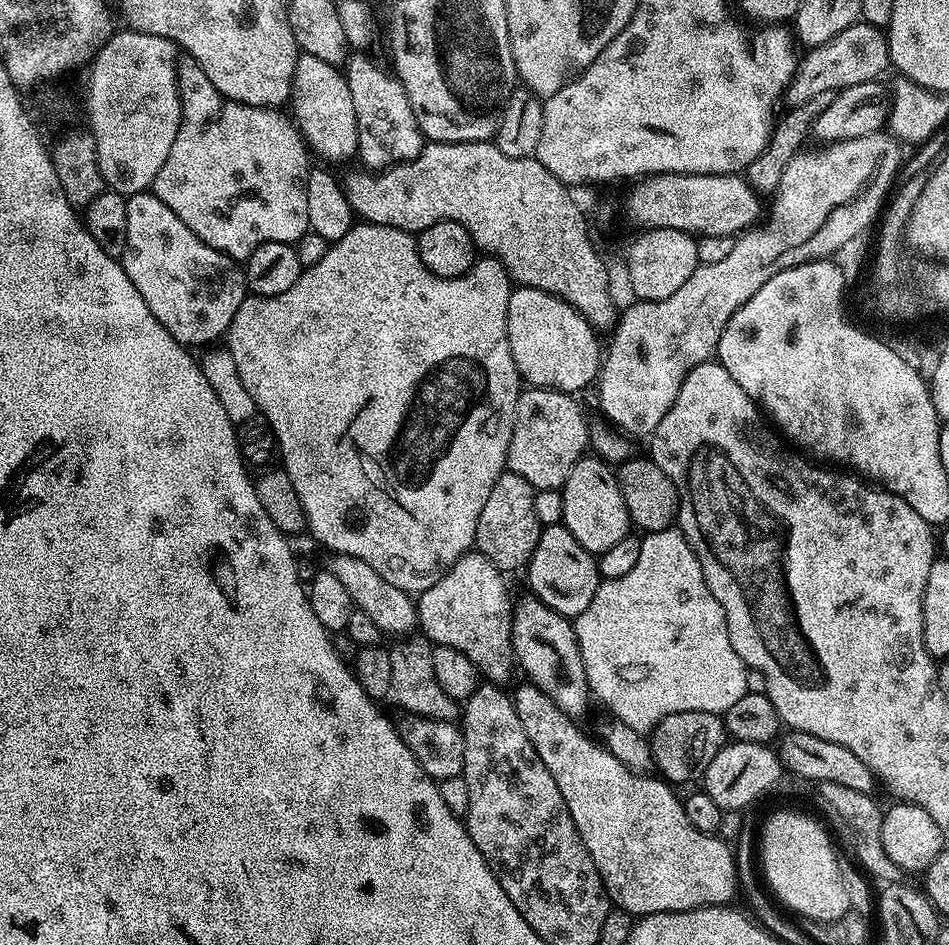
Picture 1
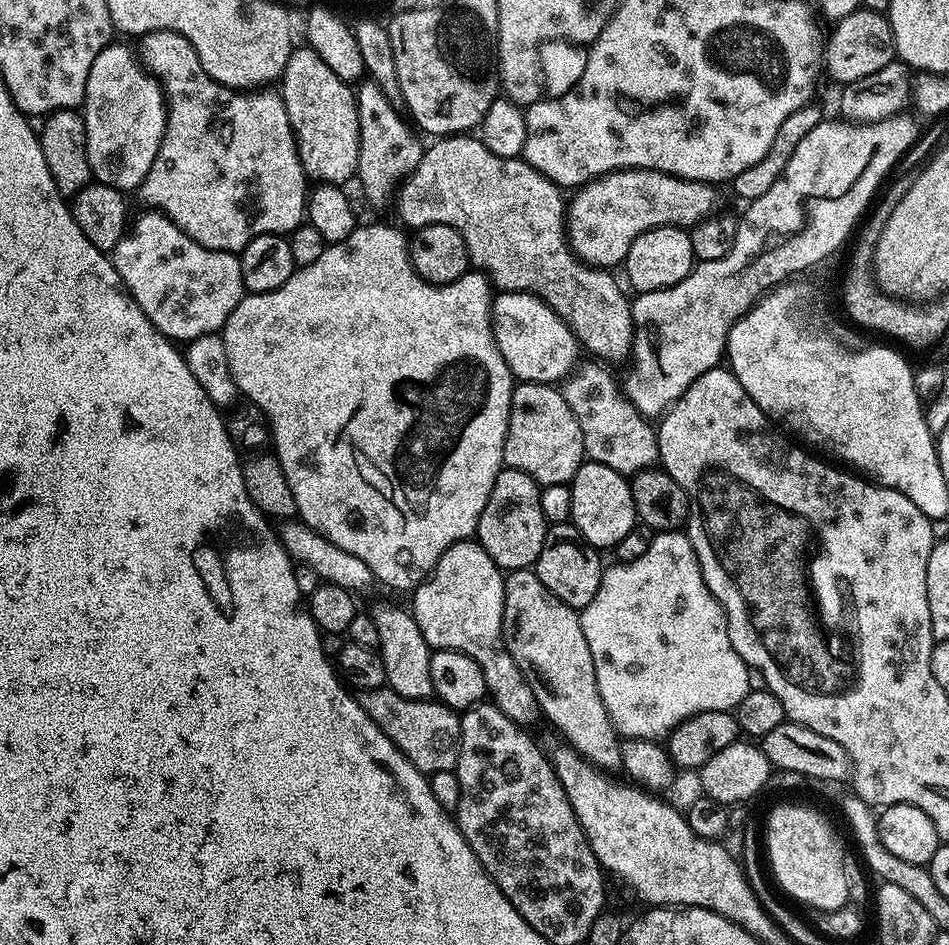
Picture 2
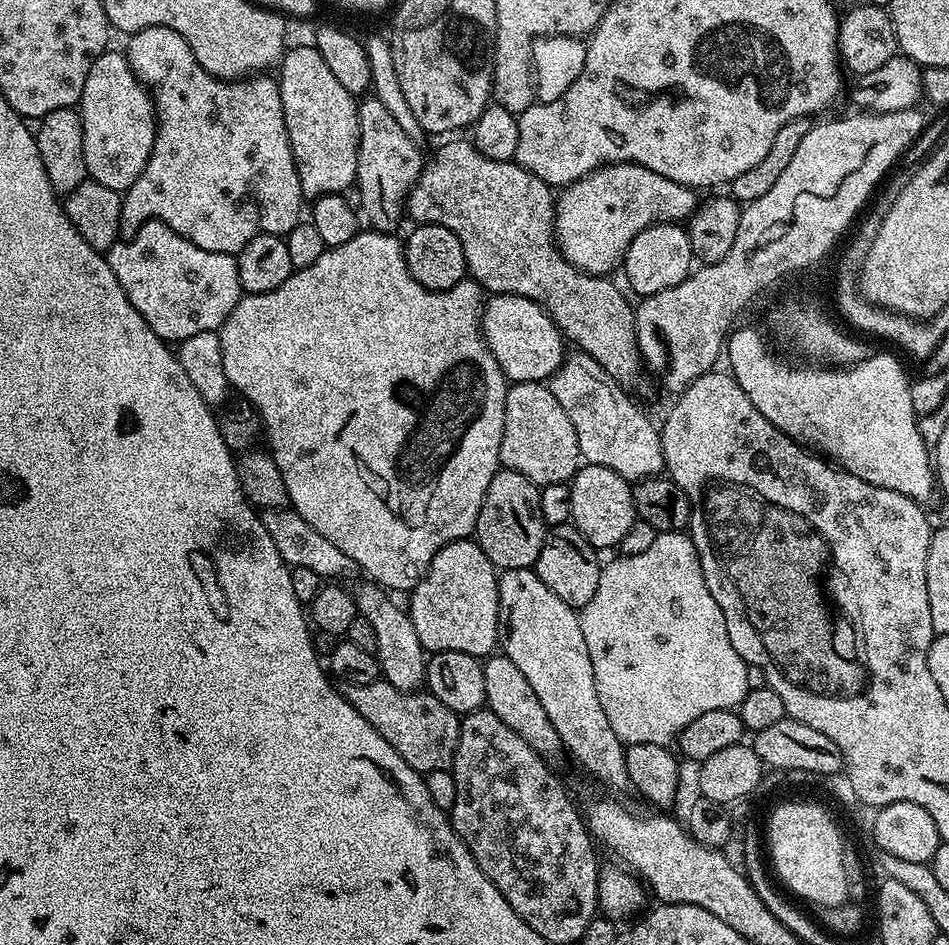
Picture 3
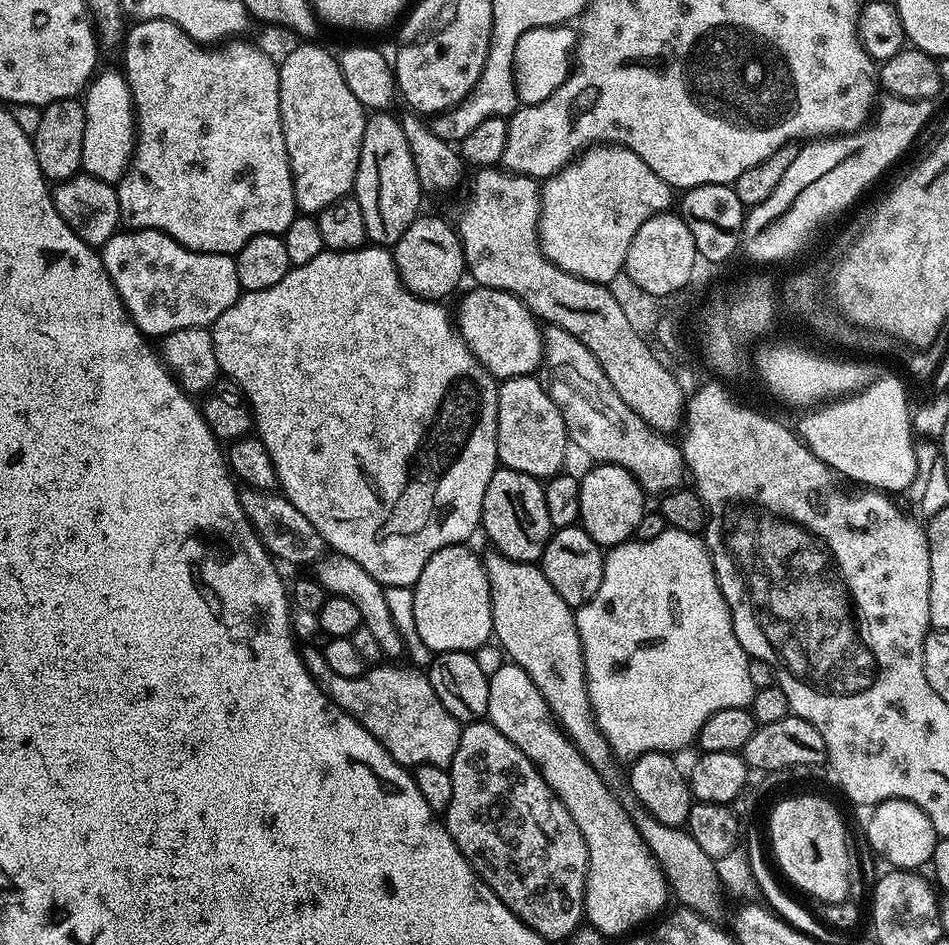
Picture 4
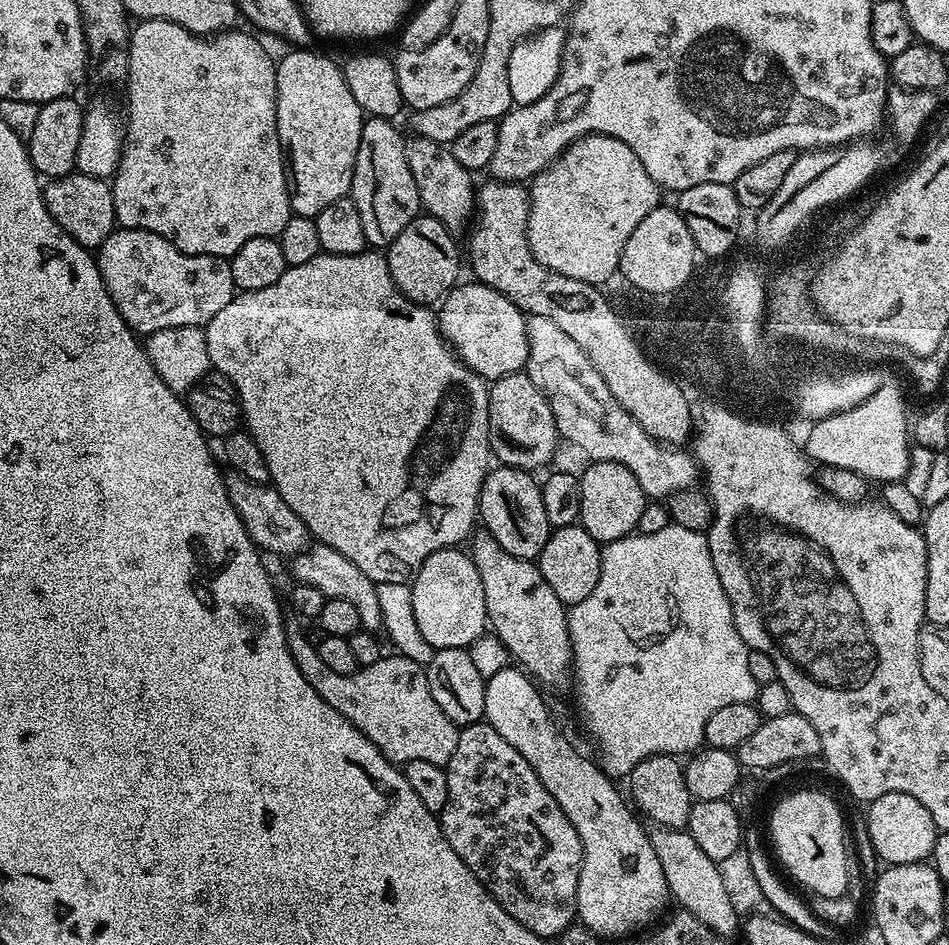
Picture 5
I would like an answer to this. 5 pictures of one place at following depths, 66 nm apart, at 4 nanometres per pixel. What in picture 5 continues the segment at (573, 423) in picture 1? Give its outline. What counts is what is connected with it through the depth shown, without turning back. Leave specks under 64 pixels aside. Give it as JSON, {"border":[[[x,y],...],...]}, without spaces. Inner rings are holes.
{"border":[[[523,371],[515,372],[509,376],[495,381],[490,388],[490,448],[501,465],[509,468],[523,468],[525,470],[537,470],[543,464],[552,460],[552,451],[556,448],[558,433],[552,408],[548,404],[543,392],[539,392],[534,382]]]}

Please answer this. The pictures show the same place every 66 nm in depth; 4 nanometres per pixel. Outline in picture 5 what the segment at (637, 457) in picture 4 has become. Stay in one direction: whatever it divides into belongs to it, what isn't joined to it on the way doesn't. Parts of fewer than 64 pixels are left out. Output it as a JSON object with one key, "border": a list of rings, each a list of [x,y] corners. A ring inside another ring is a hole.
{"border":[[[529,315],[528,321],[528,363],[526,374],[539,392],[543,392],[554,414],[556,431],[564,436],[580,452],[585,452],[589,461],[618,462],[638,478],[645,497],[667,498],[676,492],[684,492],[701,479],[702,473],[693,457],[665,446],[656,440],[632,417],[610,394],[610,386],[602,382],[602,374],[594,370],[594,362],[550,318]]]}

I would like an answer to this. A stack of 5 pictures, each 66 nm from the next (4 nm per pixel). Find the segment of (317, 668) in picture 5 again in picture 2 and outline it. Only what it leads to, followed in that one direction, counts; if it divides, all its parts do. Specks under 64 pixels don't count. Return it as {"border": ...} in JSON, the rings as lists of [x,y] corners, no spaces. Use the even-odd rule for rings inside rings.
{"border":[[[387,686],[361,691],[358,699],[372,721],[419,772],[431,774],[455,769],[460,753],[460,716],[457,709],[441,704],[436,698],[402,698]]]}

